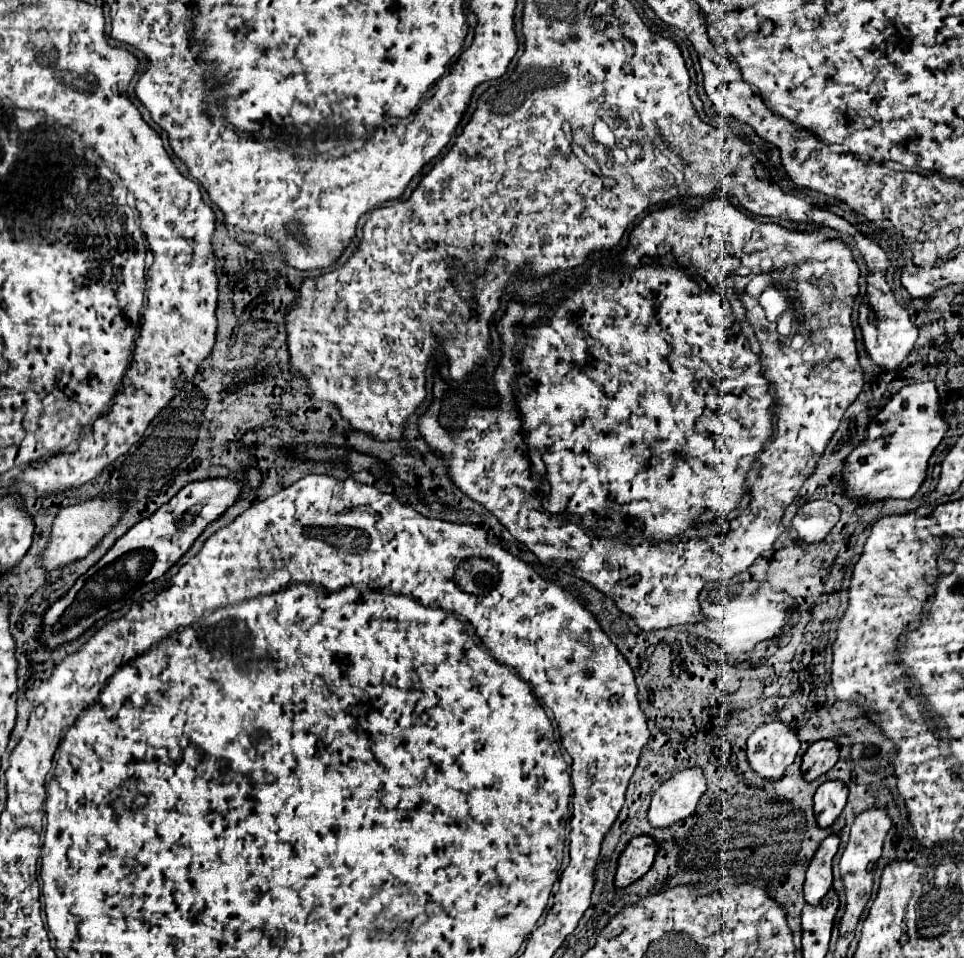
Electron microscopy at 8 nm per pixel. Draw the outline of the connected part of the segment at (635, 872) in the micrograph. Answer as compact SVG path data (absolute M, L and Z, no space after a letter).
M646 835L634 837L618 857L618 869L616 869L614 885L616 887L628 887L630 883L634 883L642 875L646 875L648 869L652 867L656 849L658 847L650 837L646 837Z

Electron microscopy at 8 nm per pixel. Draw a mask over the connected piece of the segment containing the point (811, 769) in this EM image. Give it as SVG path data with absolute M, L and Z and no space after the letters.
M816 741L802 755L802 775L808 781L816 781L820 775L828 773L838 761L838 745L834 741Z

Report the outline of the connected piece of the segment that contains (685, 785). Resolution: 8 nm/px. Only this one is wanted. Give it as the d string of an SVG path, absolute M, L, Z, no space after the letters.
M692 767L676 773L660 785L652 795L648 809L648 821L654 829L670 827L694 813L702 793L706 791L706 779L702 769Z

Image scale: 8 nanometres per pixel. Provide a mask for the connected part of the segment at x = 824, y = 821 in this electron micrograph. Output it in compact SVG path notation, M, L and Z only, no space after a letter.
M824 781L814 795L814 815L820 829L832 827L846 805L848 789L840 781Z

